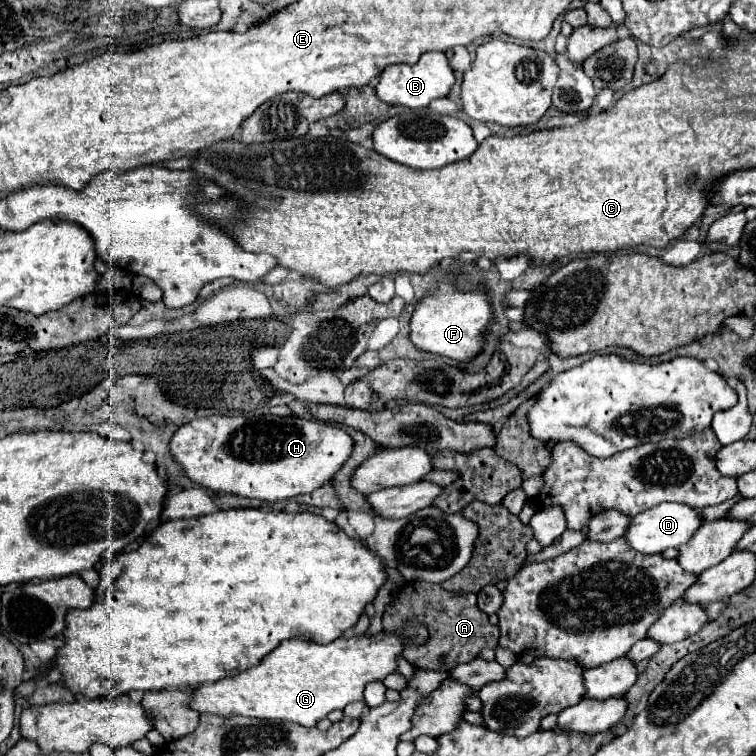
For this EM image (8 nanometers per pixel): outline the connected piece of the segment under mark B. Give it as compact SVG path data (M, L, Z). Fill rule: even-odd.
M437 51L437 53L421 55L421 59L415 65L387 67L381 73L375 91L377 91L377 97L381 101L389 103L389 105L403 105L403 107L409 107L409 109L423 109L431 101L447 97L453 83L455 83L455 75L453 75L453 69L449 65L449 59L447 59L445 53Z

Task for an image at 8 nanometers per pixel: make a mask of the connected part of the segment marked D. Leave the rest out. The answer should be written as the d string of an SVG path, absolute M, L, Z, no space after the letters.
M661 503L649 511L643 511L641 515L635 515L625 533L625 539L639 553L663 553L669 547L681 547L689 543L689 539L697 533L701 521L703 515L695 507L681 503Z

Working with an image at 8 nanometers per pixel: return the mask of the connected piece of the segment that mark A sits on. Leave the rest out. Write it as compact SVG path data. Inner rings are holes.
M413 581L405 583L401 593L387 605L383 613L383 629L395 631L403 625L403 621L415 619L429 627L429 641L421 647L415 647L413 643L407 643L405 659L419 667L419 669L439 669L439 667L455 667L459 663L467 663L475 659L481 649L489 647L495 649L499 641L499 631L495 625L489 625L489 617L477 609L477 597L475 595L457 595L447 593L443 587L435 583L425 581ZM447 655L449 665L443 665L441 657Z

